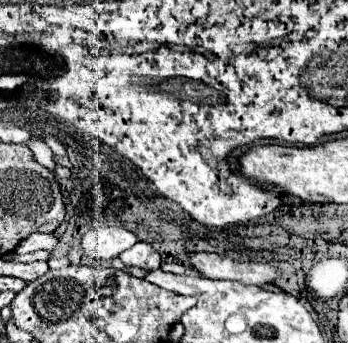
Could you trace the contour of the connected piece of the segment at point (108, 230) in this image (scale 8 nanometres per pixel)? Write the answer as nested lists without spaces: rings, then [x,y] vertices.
[[[96,227],[82,237],[84,255],[96,261],[110,261],[134,243],[138,243],[138,237],[124,227]]]

